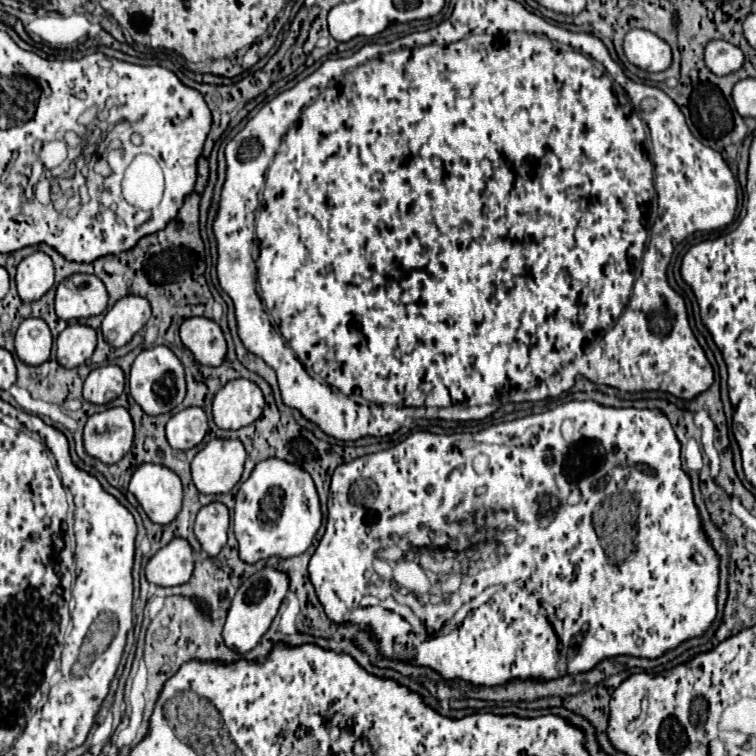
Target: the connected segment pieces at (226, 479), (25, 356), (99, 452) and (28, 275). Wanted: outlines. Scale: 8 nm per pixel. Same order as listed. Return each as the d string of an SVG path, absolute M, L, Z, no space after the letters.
M236 438L210 440L192 460L192 480L202 494L224 494L240 480L246 450Z
M28 318L18 326L16 332L16 354L26 364L42 364L50 358L52 334L44 320Z
M108 408L92 414L84 426L86 452L106 464L118 462L132 448L132 438L134 426L126 408Z
M34 252L18 264L16 286L22 300L38 300L54 286L54 262L44 252Z

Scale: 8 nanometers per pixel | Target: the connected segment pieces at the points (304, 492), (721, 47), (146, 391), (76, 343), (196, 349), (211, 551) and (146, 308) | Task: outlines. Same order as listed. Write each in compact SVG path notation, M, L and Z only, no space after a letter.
M266 458L254 466L250 478L236 494L234 532L244 562L254 564L270 556L290 558L302 554L318 532L320 522L322 512L314 480L298 464L280 458Z
M710 40L704 50L706 66L718 74L726 76L730 72L736 72L744 64L744 54L738 46L726 42L726 40Z
M168 346L144 348L132 364L130 394L142 406L146 414L164 414L164 412L174 410L184 400L184 394L186 394L184 368L178 356Z
M74 322L58 336L56 348L58 362L64 364L64 368L76 368L92 356L96 348L96 330Z
M194 316L182 322L180 338L184 346L194 354L198 364L218 366L226 356L226 340L220 326L214 320Z
M210 502L200 508L194 534L208 556L216 556L226 544L226 532L230 526L230 512L222 502Z
M128 294L120 298L102 320L102 332L106 342L114 348L124 346L148 322L150 316L152 308L144 296Z

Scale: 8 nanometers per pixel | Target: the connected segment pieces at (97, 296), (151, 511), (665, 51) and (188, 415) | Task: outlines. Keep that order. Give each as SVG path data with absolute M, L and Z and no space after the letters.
M72 274L56 286L56 314L70 322L100 314L108 304L108 292L94 274Z
M140 464L132 474L128 490L156 524L170 524L180 512L182 482L162 464Z
M632 28L626 34L624 52L634 66L648 72L662 72L672 62L668 44L664 44L664 40L660 40L660 36L656 36L654 32L642 28Z
M198 406L184 408L176 412L168 424L166 424L166 438L172 448L176 450L188 450L202 442L208 430L208 418L206 412Z

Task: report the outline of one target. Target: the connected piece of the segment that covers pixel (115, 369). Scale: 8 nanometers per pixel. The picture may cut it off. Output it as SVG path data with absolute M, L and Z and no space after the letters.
M100 366L88 374L84 382L84 398L92 404L108 404L122 394L124 386L126 378L120 366Z

